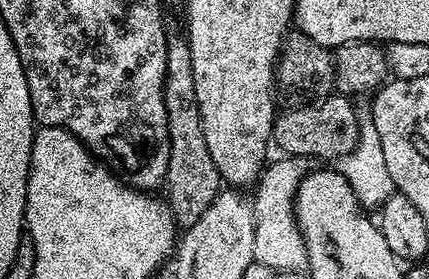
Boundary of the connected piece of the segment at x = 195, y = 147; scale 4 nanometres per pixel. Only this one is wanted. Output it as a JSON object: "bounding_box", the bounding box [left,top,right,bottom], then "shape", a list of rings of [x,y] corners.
{"bounding_box":[163,35,223,229],"shape":[[[166,35],[167,66],[165,67],[165,85],[163,102],[167,110],[167,132],[169,134],[169,165],[165,175],[164,187],[169,188],[167,203],[169,213],[182,229],[190,228],[199,222],[203,210],[215,202],[217,193],[222,191],[223,181],[215,161],[211,159],[211,150],[207,150],[207,138],[203,138],[203,122],[195,98],[195,74],[191,66],[189,41],[184,35]]]}

